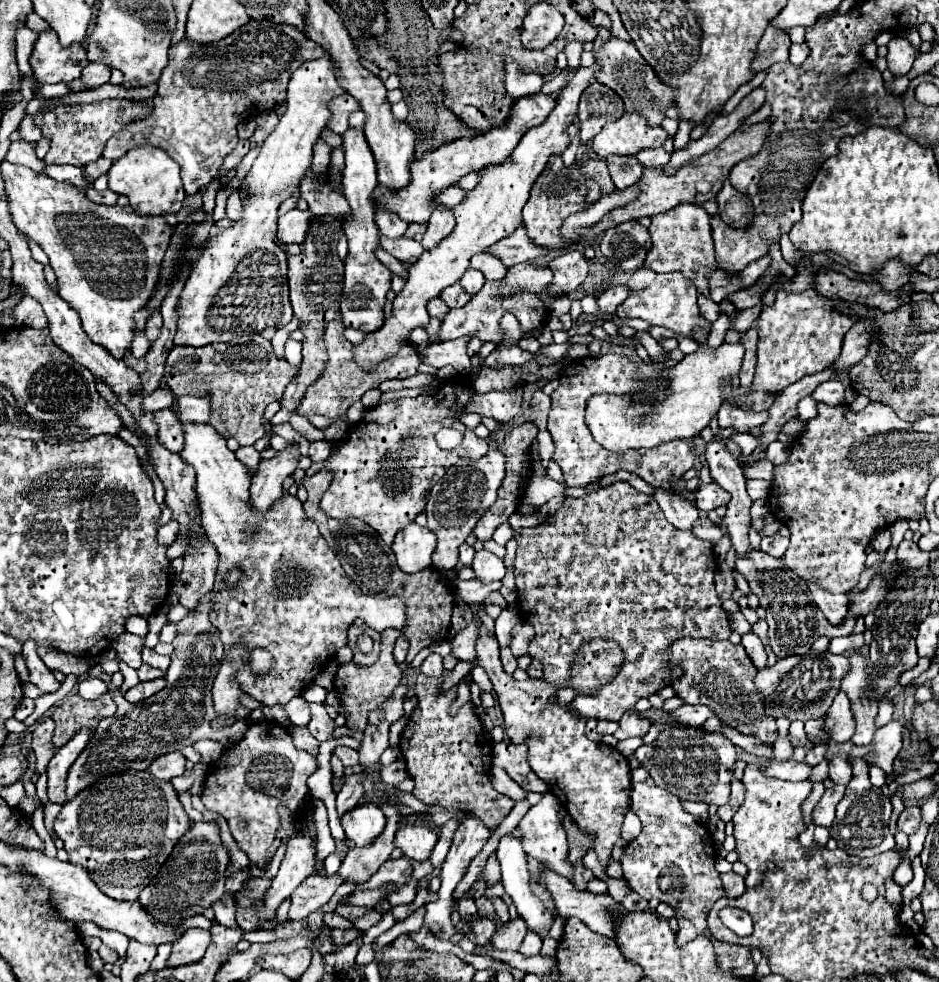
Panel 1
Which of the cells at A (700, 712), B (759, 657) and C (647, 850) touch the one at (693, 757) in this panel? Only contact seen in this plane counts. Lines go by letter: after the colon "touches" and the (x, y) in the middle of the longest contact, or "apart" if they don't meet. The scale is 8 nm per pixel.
A: touches (691, 726)
B: apart
C: touches (665, 788)

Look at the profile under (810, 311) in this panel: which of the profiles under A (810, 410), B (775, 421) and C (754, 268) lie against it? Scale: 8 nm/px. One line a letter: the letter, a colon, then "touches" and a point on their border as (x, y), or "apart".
A: apart
B: touches (801, 378)
C: apart

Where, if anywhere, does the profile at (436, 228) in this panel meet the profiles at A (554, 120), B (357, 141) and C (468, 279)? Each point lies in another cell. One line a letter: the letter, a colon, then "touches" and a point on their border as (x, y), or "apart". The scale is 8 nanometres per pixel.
A: touches (448, 234)
B: apart
C: apart

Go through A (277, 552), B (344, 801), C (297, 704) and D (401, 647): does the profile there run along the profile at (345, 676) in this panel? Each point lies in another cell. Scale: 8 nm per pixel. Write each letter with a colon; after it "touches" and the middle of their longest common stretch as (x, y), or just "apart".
A: touches (391, 628)
B: apart
C: apart
D: touches (393, 655)

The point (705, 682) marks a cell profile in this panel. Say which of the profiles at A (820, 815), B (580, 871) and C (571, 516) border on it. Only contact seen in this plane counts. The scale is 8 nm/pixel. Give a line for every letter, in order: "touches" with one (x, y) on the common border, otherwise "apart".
A: apart
B: apart
C: touches (682, 638)

